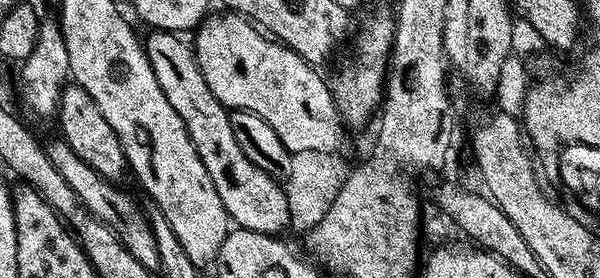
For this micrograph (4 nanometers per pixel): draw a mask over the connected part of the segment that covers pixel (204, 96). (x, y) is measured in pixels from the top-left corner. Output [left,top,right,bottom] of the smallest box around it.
[142,29,289,236]

